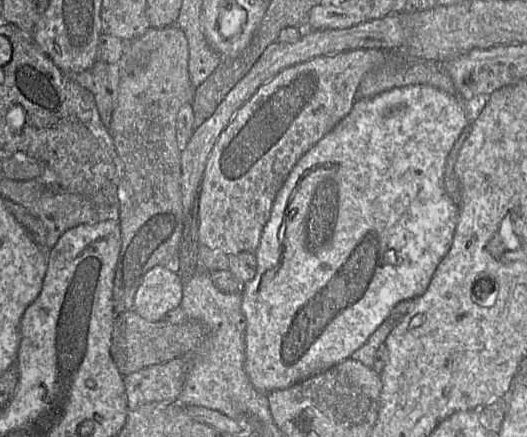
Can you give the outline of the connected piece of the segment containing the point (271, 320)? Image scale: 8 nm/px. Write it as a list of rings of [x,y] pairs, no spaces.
[[[424,84],[395,88],[356,101],[349,114],[297,161],[275,196],[260,243],[254,252],[256,274],[242,284],[240,290],[242,311],[246,318],[244,367],[257,390],[269,393],[288,388],[350,358],[389,317],[398,302],[419,297],[426,291],[438,264],[450,248],[459,219],[459,209],[444,187],[446,158],[461,133],[475,118],[475,107],[469,106],[458,95]]]

